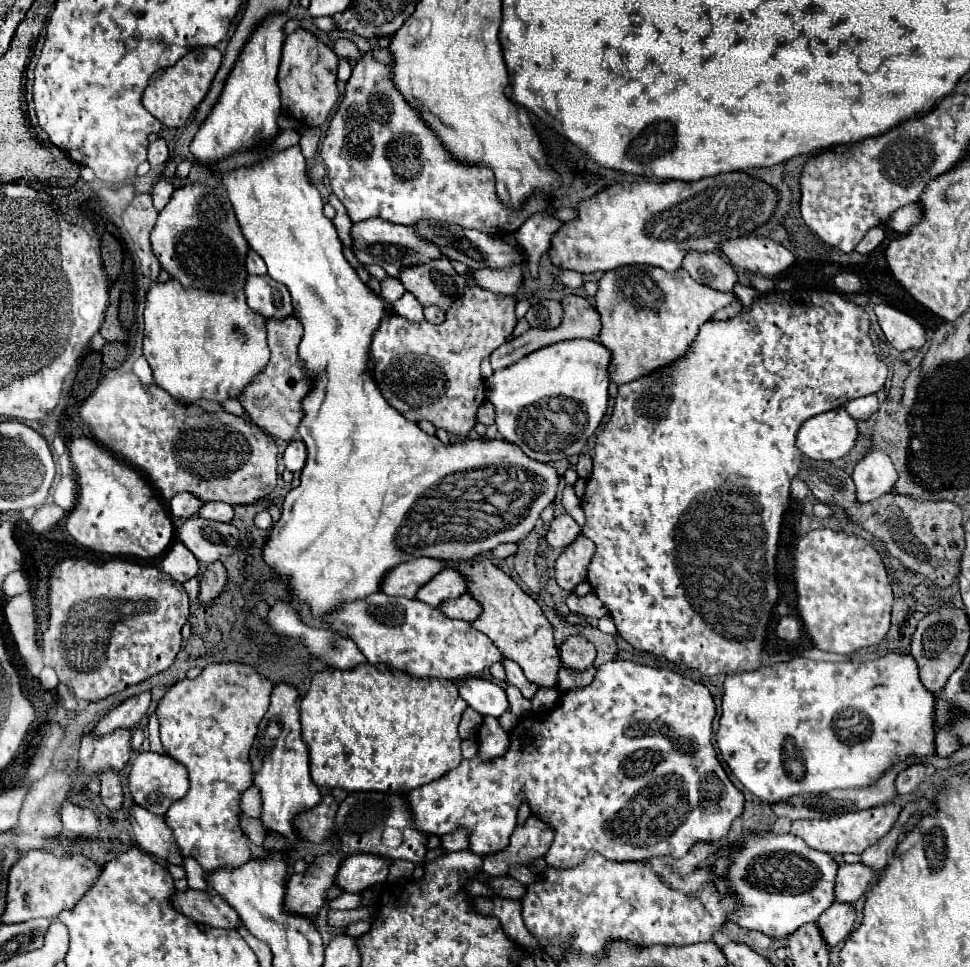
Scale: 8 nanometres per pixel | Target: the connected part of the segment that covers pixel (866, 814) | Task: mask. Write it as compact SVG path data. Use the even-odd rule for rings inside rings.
M887 803L887 805L871 807L865 811L849 811L839 817L829 817L829 819L799 819L799 821L793 821L791 833L801 837L807 845L811 845L817 851L839 853L839 855L863 853L869 845L877 843L885 833L889 833L889 829L899 817L899 811L901 807L897 803Z

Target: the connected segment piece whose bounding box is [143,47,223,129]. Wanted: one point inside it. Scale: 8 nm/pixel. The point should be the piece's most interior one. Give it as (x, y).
(172, 95)

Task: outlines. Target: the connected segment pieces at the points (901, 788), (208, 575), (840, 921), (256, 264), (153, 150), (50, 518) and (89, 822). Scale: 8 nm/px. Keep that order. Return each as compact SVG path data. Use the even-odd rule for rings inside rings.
M909 767L905 771L901 771L897 775L897 781L895 781L895 787L897 787L897 793L913 793L917 789L917 785L923 781L925 777L925 767Z
M215 561L211 563L205 573L201 575L201 593L199 593L199 599L201 601L211 601L215 599L223 587L227 583L227 573L225 573L225 565L221 561Z
M833 903L829 909L825 909L825 913L821 913L821 917L817 919L817 927L827 947L841 943L851 933L855 919L855 909L847 903Z
M249 249L249 253L247 253L247 271L251 275L265 275L267 273L265 261L253 249Z
M155 139L153 143L149 143L149 163L151 167L157 167L157 165L163 165L165 161L169 159L169 149L167 149L167 143L165 139Z
M45 503L43 507L39 507L33 515L33 519L29 521L31 529L35 533L43 533L45 529L49 529L51 525L55 525L61 517L65 515L65 511L61 507L57 507L55 503Z
M63 801L57 807L59 819L65 827L65 831L73 831L73 833L93 833L99 827L99 819L95 817L95 813L91 809L81 809L69 801Z

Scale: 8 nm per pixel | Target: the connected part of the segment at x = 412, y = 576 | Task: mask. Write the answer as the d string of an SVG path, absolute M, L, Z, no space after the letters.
M413 559L409 563L401 563L385 573L381 579L381 591L393 597L409 597L413 599L417 589L425 585L433 575L437 575L443 565L437 559Z

